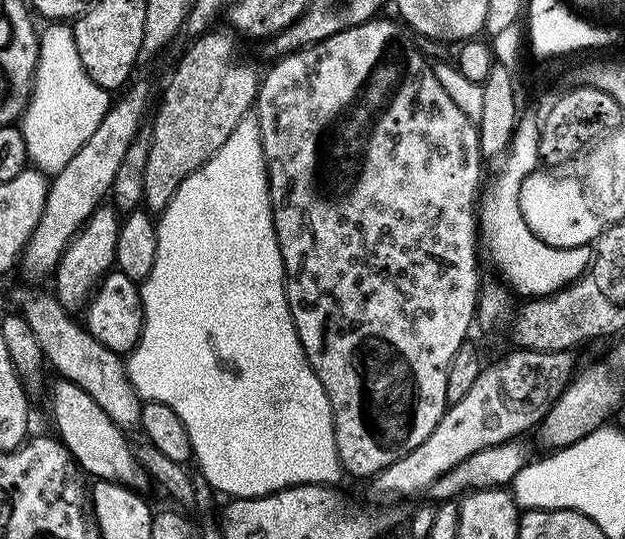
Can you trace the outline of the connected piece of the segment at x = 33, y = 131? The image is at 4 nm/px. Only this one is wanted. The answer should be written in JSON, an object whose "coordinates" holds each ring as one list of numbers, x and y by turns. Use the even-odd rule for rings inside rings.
{"coordinates":[[50,22,39,33,38,64,29,106,20,127,24,134,29,163,48,176,58,173,76,151,92,136,112,103,109,91,92,82,80,61,73,27,66,22]]}

